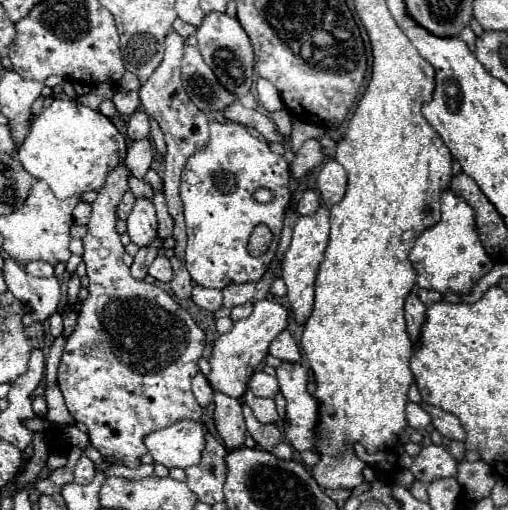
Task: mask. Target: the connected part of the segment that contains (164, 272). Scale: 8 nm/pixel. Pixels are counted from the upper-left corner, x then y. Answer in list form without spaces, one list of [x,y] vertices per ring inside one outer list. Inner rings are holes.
[[[165,255],[157,257],[151,265],[149,265],[149,275],[157,281],[163,281],[163,283],[169,283],[173,279],[173,269],[171,269],[171,263]]]

